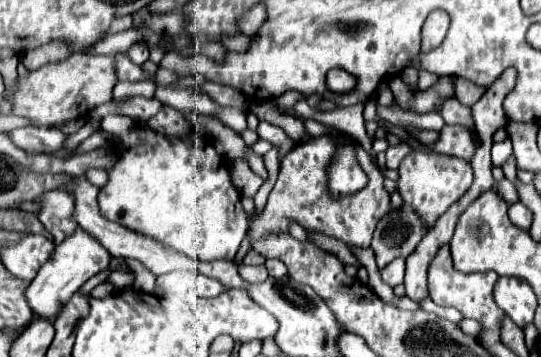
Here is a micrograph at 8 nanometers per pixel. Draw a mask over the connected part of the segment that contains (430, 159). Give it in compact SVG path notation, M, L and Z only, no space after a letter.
M410 152L400 168L400 180L398 190L402 194L402 200L412 206L422 220L428 226L434 226L438 216L450 208L472 184L472 168L466 160L454 158L454 156L436 156L436 154L424 154L424 152Z

